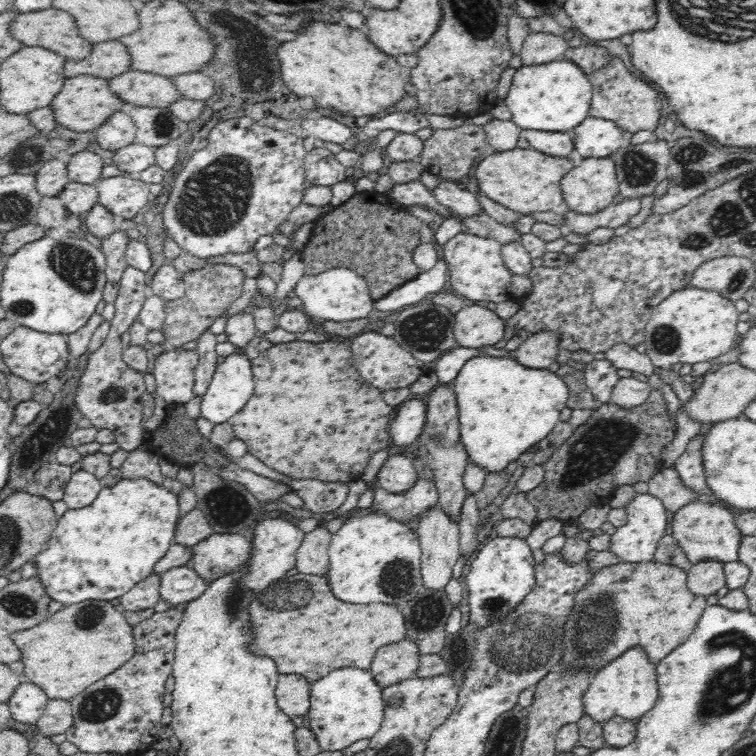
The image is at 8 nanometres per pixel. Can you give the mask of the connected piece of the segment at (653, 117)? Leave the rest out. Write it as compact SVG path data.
M612 57L600 70L587 75L592 85L592 100L589 116L614 121L623 131L652 131L658 126L661 114L658 108L658 92L638 79L624 65L620 57Z

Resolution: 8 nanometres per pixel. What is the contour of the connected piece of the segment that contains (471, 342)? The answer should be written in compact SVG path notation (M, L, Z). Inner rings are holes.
M468 305L450 320L451 331L460 347L489 347L504 336L504 320L486 307Z

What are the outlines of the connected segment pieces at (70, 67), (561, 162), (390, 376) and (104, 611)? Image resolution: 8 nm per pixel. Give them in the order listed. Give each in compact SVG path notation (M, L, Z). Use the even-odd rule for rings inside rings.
M117 40L96 43L88 58L68 59L64 63L64 74L67 78L86 74L111 79L130 69L132 68L130 68L128 49Z
M516 147L514 150L486 156L478 164L475 176L480 193L510 211L533 216L534 213L559 211L563 208L561 181L574 167L570 158L553 157L534 148Z
M359 333L352 337L352 354L354 354L354 362L358 372L362 374L364 380L368 380L375 388L382 392L396 390L400 388L410 387L410 380L418 380L419 377L426 374L428 370L424 367L424 363L411 352L402 348L393 336L386 336L380 333Z
M87 600L50 614L44 622L32 628L12 633L11 639L21 650L21 661L24 663L23 674L28 676L28 680L42 687L48 700L69 701L84 692L91 684L122 668L126 662L130 662L135 653L132 632L133 627L128 625L123 610L114 607L110 601Z

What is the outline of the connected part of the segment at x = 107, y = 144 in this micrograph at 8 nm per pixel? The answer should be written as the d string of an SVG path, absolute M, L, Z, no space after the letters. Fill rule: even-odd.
M126 110L115 112L93 135L98 146L112 152L135 142L136 125Z

